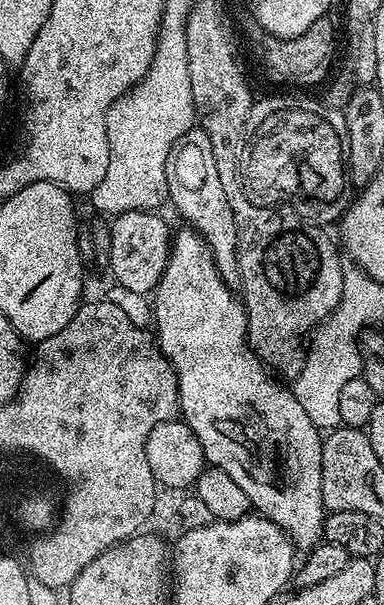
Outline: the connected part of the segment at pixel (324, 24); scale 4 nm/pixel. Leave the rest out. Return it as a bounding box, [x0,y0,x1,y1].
[244,16,334,86]

